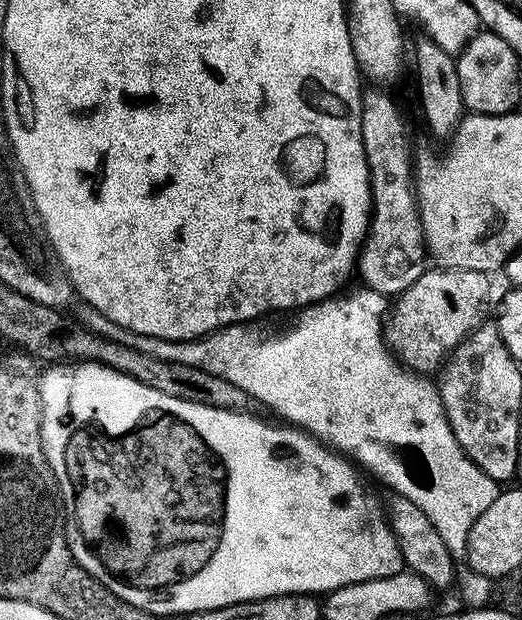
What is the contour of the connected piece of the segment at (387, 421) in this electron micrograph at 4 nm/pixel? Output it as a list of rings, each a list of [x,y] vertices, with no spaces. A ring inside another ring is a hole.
[[[359,286],[356,292],[346,292],[329,296],[325,300],[320,300],[318,304],[311,304],[307,308],[298,309],[296,316],[299,317],[296,318],[295,324],[289,325],[284,332],[262,332],[261,329],[255,328],[259,326],[256,326],[254,323],[244,322],[241,324],[229,324],[225,328],[220,328],[218,332],[210,332],[207,336],[198,336],[196,340],[166,340],[165,338],[130,332],[127,328],[117,326],[117,322],[105,318],[105,314],[101,314],[96,308],[87,308],[84,311],[84,321],[82,323],[88,332],[94,332],[105,339],[115,340],[117,343],[127,344],[135,350],[141,350],[145,354],[152,355],[153,358],[165,359],[166,362],[181,362],[188,366],[195,366],[200,370],[217,374],[218,377],[225,378],[228,382],[233,382],[233,385],[247,391],[260,405],[264,404],[265,407],[272,408],[275,412],[280,412],[287,419],[284,421],[288,425],[301,428],[305,432],[310,432],[316,440],[323,441],[327,447],[334,448],[336,452],[350,458],[360,469],[366,470],[368,468],[373,475],[391,487],[390,491],[394,495],[409,498],[409,502],[414,502],[417,506],[421,506],[421,510],[425,510],[425,515],[429,517],[429,522],[433,522],[433,526],[437,526],[437,534],[441,534],[441,538],[445,538],[445,546],[449,546],[451,555],[456,558],[466,557],[469,530],[473,530],[473,522],[477,522],[477,518],[481,518],[481,514],[485,514],[485,510],[489,510],[489,506],[493,506],[493,502],[499,497],[501,491],[500,485],[493,478],[489,478],[489,474],[482,472],[463,453],[461,446],[457,442],[457,438],[453,438],[453,430],[447,421],[445,406],[439,397],[438,387],[432,381],[430,384],[427,381],[430,379],[426,375],[412,372],[406,364],[397,359],[395,353],[389,347],[385,339],[385,321],[389,316],[388,297],[366,286]]]

